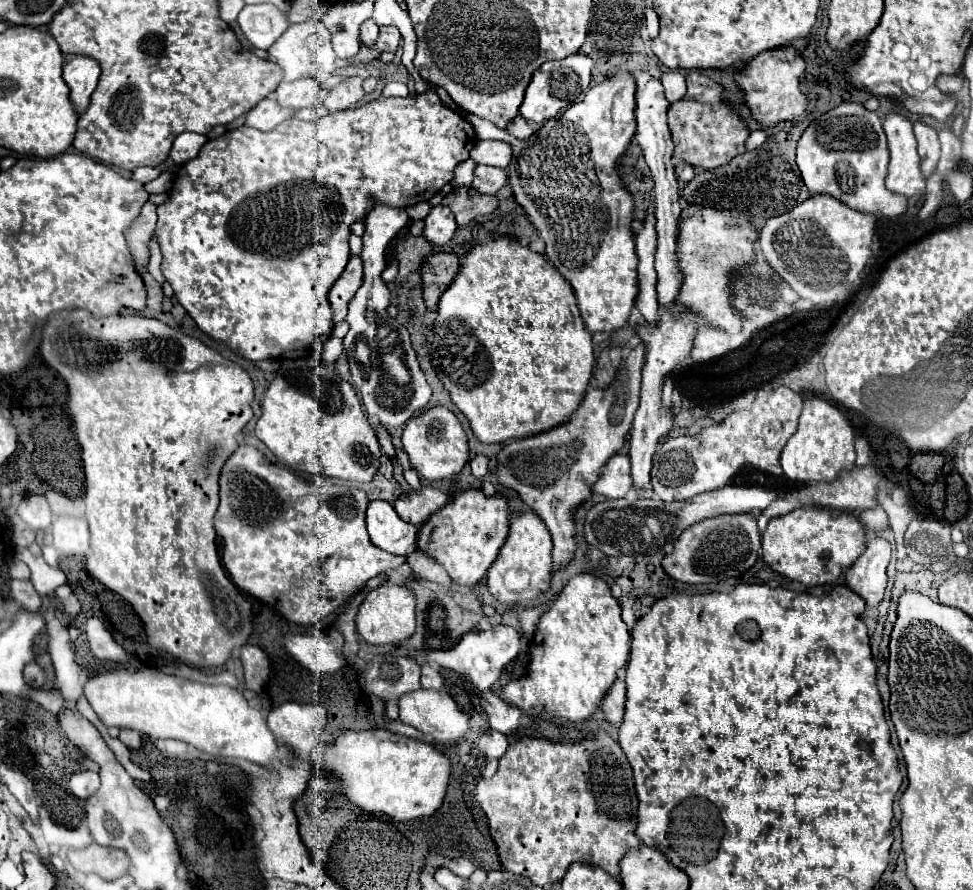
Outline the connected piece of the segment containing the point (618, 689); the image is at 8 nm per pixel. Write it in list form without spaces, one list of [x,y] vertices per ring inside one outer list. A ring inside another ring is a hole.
[[[620,673],[618,679],[614,681],[614,685],[606,691],[606,695],[602,699],[602,711],[604,711],[606,719],[610,723],[614,723],[616,727],[622,723],[622,717],[624,717],[624,701],[626,701],[626,685],[624,685],[624,677]]]

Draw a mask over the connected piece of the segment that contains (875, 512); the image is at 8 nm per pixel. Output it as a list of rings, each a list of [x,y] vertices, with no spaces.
[[[880,505],[874,507],[874,509],[862,511],[862,513],[858,515],[858,519],[864,521],[864,527],[866,527],[868,533],[884,531],[886,527],[890,527],[890,525],[888,525],[888,515],[886,515],[886,511],[884,511]]]

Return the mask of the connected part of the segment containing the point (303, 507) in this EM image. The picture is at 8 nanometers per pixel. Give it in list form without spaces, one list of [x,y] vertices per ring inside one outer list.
[[[244,443],[226,459],[218,483],[220,505],[214,517],[214,529],[224,539],[222,563],[230,579],[236,587],[272,605],[296,625],[318,623],[362,591],[372,577],[406,563],[406,557],[386,553],[370,543],[366,531],[368,497],[356,487],[308,481],[284,467],[272,465],[258,449]]]

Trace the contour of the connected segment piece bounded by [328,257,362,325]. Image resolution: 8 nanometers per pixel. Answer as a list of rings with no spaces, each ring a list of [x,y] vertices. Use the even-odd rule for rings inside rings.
[[[350,257],[344,273],[338,277],[338,281],[330,287],[330,293],[328,293],[328,301],[332,307],[332,319],[336,325],[346,321],[348,303],[352,301],[360,285],[362,285],[362,259]]]

